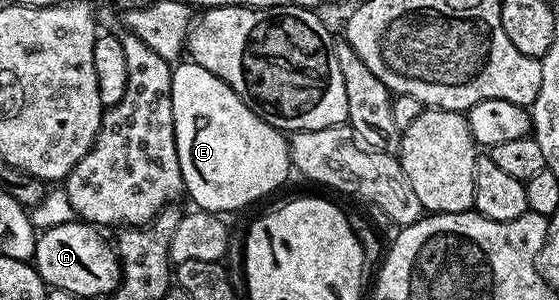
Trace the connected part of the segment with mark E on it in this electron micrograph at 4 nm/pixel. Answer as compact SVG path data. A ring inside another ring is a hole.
M189 59L175 64L172 69L172 119L184 193L198 204L195 206L199 210L227 215L233 209L242 209L276 192L292 173L287 134L255 115L224 79Z

